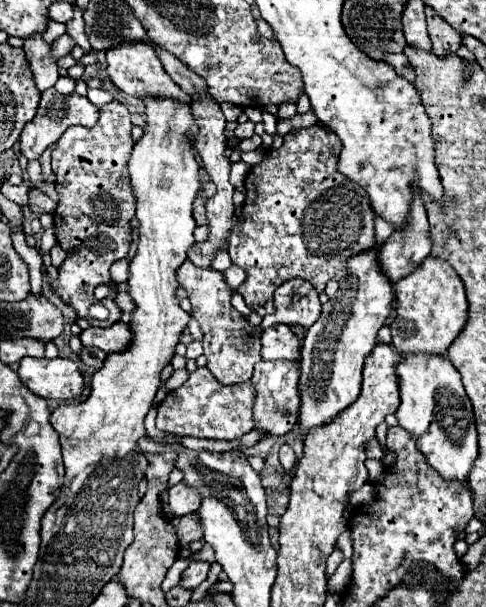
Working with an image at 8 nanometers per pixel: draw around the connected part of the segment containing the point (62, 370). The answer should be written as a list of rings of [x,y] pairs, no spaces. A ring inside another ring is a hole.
[[[23,358],[19,362],[21,382],[45,400],[69,400],[81,394],[83,376],[77,362],[65,358]]]

